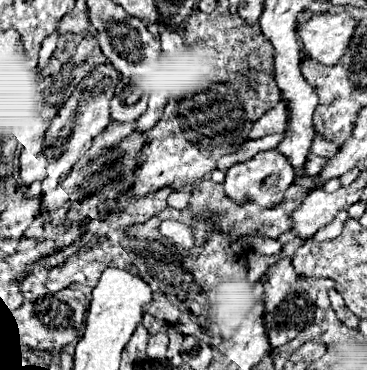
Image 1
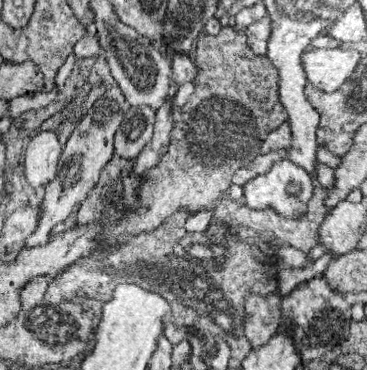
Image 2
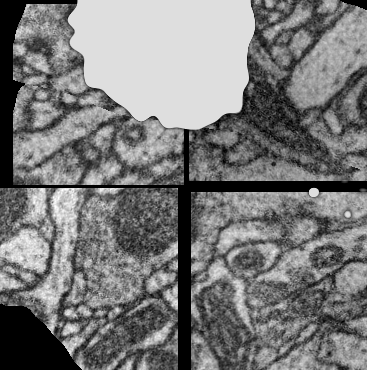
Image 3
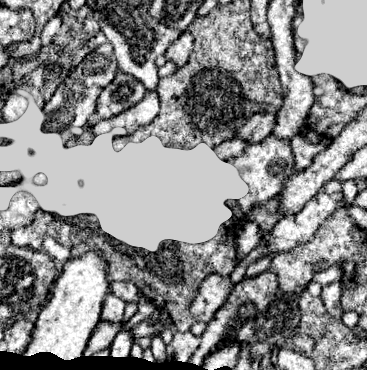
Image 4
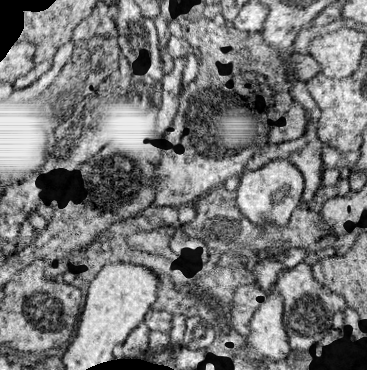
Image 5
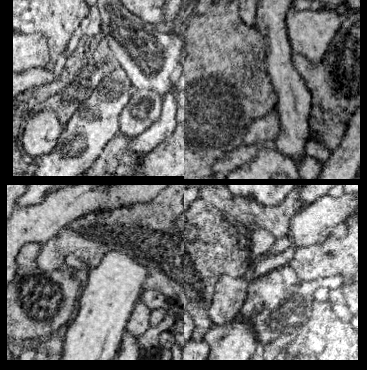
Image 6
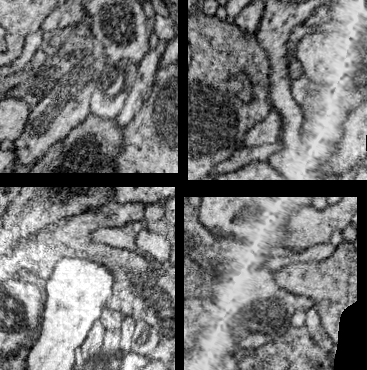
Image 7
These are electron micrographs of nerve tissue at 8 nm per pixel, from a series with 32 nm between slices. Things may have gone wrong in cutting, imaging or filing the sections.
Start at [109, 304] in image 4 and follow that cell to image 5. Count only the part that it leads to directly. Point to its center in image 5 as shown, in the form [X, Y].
[136, 345]

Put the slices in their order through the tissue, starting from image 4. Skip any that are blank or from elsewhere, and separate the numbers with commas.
4, 3, 6, 2, 1, 7, 5

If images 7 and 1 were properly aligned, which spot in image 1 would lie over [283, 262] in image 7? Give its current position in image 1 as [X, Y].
[300, 244]

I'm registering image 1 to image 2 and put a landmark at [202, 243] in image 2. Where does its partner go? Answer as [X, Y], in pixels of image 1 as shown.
[179, 222]

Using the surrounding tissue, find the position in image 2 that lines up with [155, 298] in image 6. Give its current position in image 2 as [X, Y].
[174, 332]

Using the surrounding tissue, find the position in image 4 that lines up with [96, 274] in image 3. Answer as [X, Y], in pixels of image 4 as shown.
[245, 34]

